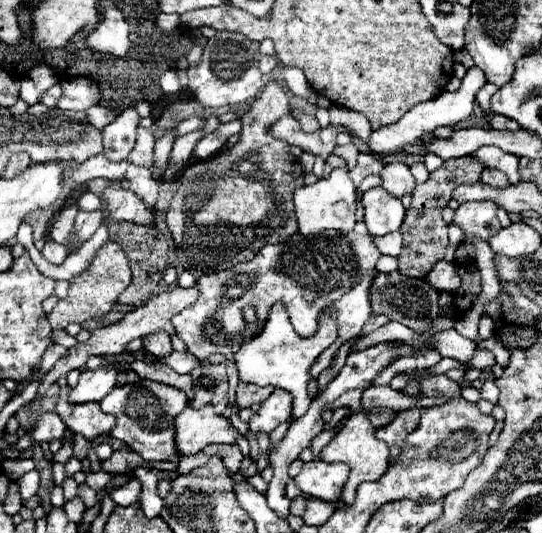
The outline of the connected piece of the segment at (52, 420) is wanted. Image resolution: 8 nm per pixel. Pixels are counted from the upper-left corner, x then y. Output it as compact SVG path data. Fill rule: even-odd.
M42 412L36 420L36 424L32 426L32 430L28 430L20 440L16 442L18 451L28 450L34 442L50 442L54 438L62 438L66 430L66 424L58 418L56 412Z

